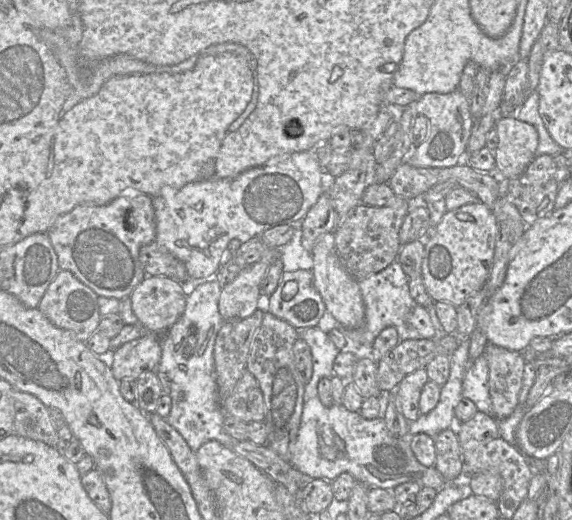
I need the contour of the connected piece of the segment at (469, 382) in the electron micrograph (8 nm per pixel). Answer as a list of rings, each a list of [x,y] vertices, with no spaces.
[[[485,355],[470,361],[462,382],[462,396],[469,398],[479,412],[493,416],[489,393],[489,369]]]

